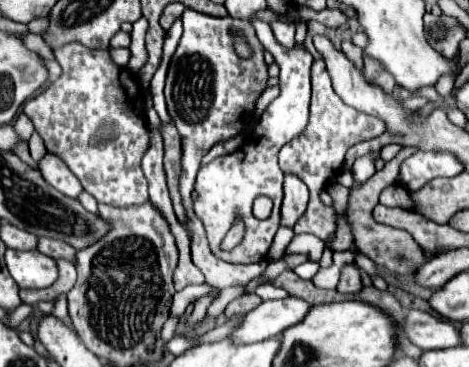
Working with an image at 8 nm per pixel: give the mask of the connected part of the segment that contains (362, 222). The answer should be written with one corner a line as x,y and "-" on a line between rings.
405,147
399,151
399,155
395,159
391,159
389,163
385,163
385,167
381,171
377,171
367,183
363,183
359,189
353,189
351,191
351,197
349,197
349,205
347,205
347,215
349,215
349,223
353,225
353,237
355,237
355,247
367,255
369,259
373,259
375,263
383,265
383,267
389,267
393,273
411,273
411,271
417,271
417,267
425,261
425,251
423,247
413,241
413,237
403,231
403,229
393,229
393,227
387,227
387,225
379,225
373,221
373,207
379,203
379,193
393,185
395,179
397,179
397,173
399,173
399,167
401,163
413,155
417,149
413,147

